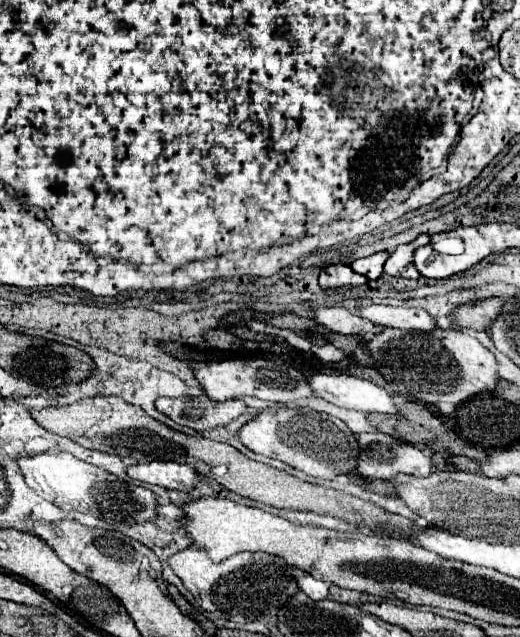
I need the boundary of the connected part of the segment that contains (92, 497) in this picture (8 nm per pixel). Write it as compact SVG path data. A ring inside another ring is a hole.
M46 452L36 456L20 456L18 466L24 474L26 484L42 498L50 500L62 510L78 510L94 514L108 524L140 524L156 516L156 498L150 490L140 488L132 482L124 482L114 474L104 472L98 466L86 464L68 452Z

